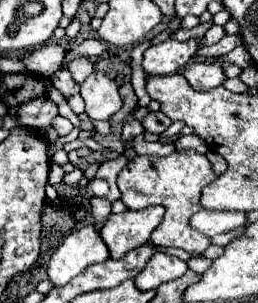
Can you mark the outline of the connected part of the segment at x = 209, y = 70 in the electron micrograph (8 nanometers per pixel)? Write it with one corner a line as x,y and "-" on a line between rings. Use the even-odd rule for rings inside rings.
189,62
183,68
183,76
189,80
189,84
195,90
213,90
213,88
221,86
227,80
225,70
219,64
197,64
197,62

